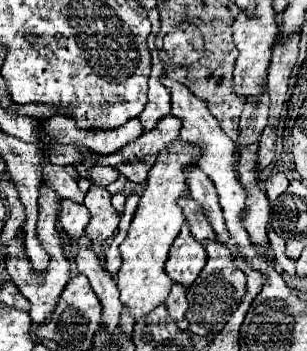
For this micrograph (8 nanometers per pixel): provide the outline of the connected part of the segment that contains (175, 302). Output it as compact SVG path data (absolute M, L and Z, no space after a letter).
M175 283L167 301L165 301L165 307L169 311L169 315L173 317L173 321L181 321L185 319L185 311L187 311L187 299L185 299L185 289Z

